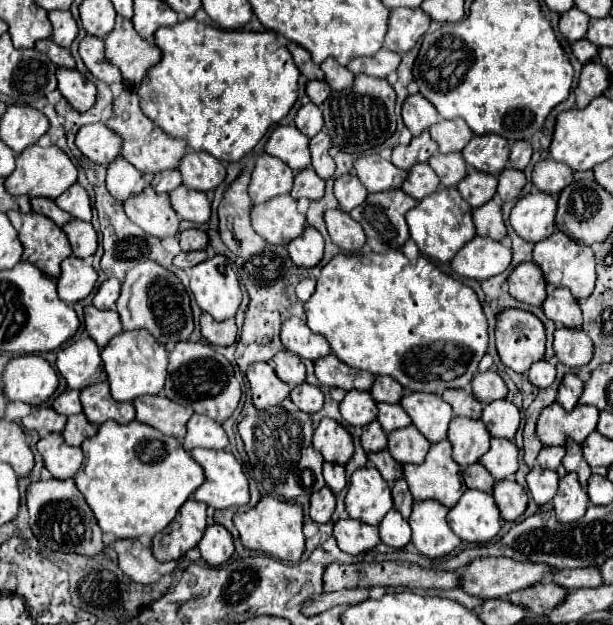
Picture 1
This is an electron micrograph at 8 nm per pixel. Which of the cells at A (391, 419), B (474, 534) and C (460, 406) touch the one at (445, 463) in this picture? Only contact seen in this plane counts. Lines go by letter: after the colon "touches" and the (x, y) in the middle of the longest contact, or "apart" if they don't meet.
A: apart
B: touches (458, 499)
C: apart

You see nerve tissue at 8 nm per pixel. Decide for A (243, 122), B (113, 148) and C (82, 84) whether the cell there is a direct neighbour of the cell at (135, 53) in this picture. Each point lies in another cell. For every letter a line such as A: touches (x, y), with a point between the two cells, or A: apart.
A: touches (154, 65)
B: apart
C: apart

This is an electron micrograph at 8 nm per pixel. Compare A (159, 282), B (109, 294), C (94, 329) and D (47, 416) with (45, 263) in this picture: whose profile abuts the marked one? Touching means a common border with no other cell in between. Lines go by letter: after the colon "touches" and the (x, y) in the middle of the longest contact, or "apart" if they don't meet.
A: apart
B: apart
C: apart
D: apart

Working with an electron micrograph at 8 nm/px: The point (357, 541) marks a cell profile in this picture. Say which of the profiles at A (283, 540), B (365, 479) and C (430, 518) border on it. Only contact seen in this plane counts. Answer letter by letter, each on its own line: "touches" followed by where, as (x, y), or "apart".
A: apart
B: touches (362, 521)
C: apart

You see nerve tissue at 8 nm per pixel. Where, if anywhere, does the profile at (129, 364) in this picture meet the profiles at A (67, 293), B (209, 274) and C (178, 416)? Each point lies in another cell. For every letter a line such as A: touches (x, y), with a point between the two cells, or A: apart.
A: apart
B: apart
C: touches (147, 393)

